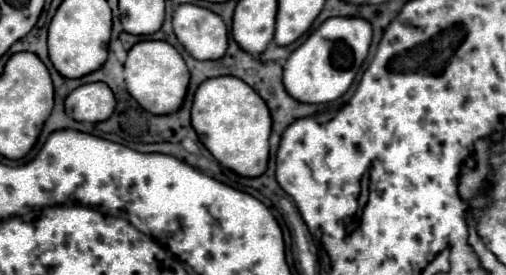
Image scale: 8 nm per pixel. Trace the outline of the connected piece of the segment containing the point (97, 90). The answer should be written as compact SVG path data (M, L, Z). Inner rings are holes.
M104 82L82 84L66 98L66 114L78 122L104 122L114 106L114 94Z

